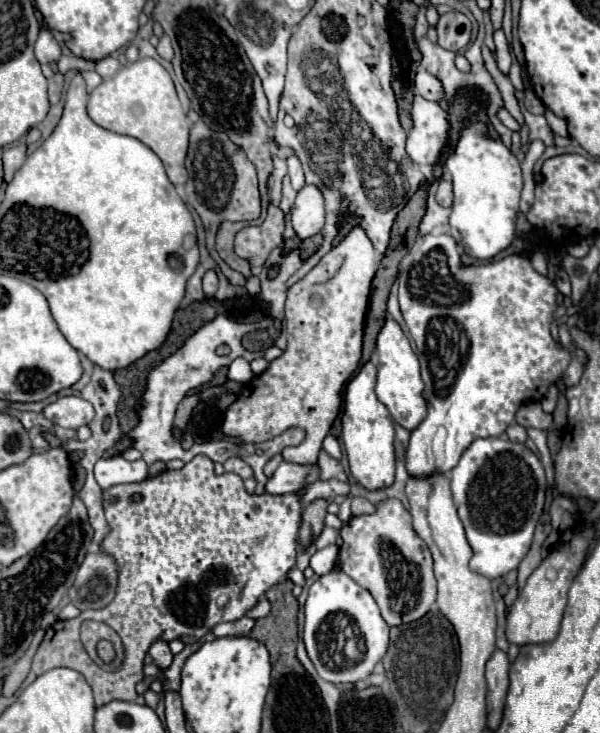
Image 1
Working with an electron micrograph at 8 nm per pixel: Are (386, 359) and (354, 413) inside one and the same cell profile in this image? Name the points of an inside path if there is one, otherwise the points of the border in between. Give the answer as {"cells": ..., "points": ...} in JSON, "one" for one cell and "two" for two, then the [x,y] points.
{"cells":"two","points":[[374,360],[375,365],[377,367],[375,394],[377,395],[377,398],[389,409],[391,416],[394,418],[394,423]]}

